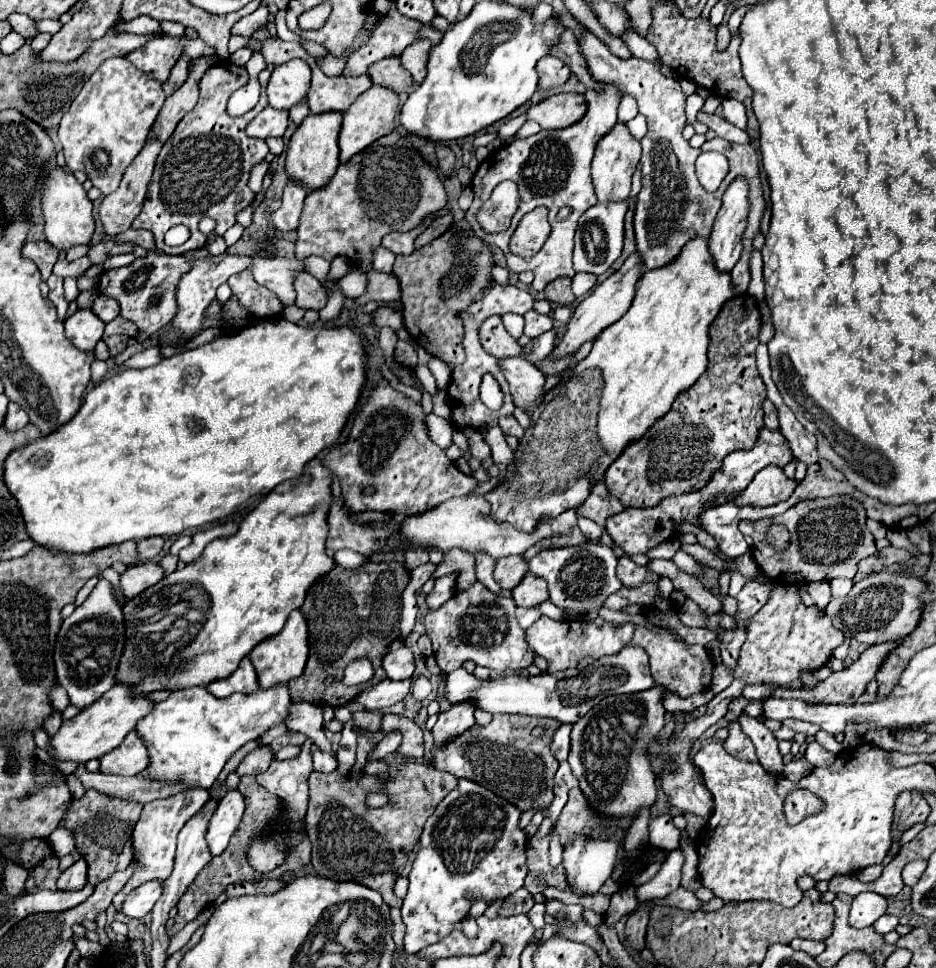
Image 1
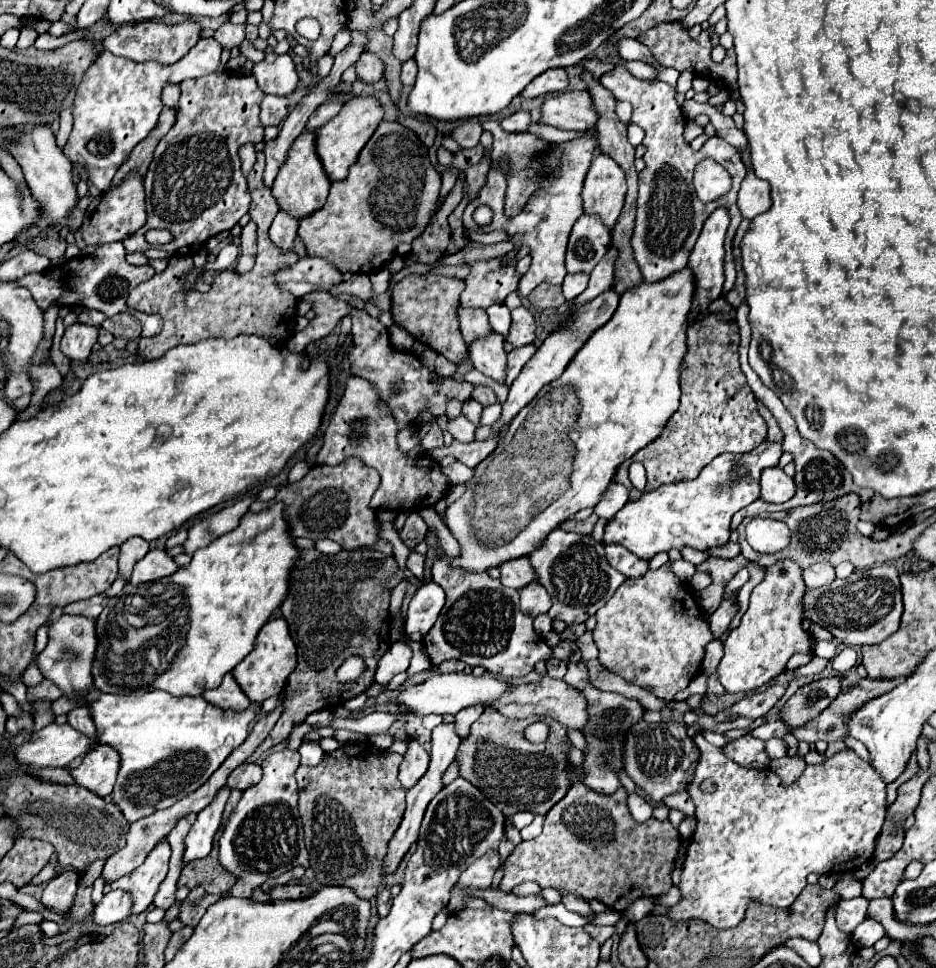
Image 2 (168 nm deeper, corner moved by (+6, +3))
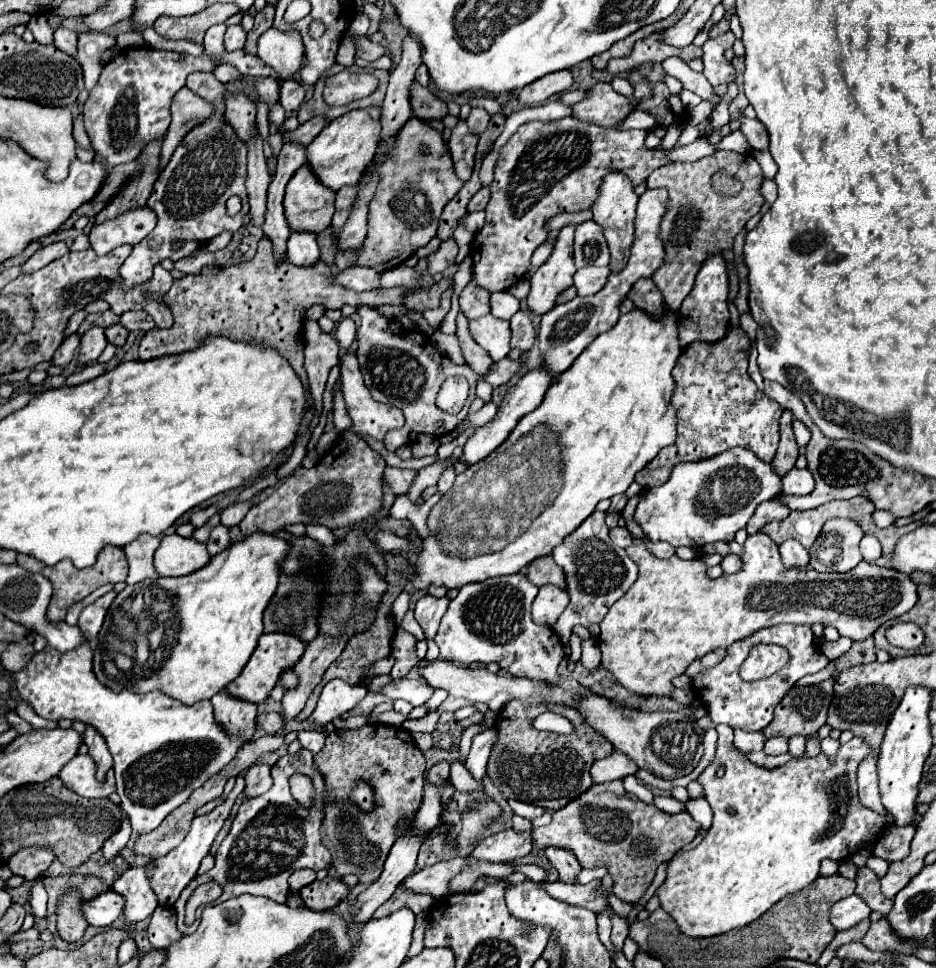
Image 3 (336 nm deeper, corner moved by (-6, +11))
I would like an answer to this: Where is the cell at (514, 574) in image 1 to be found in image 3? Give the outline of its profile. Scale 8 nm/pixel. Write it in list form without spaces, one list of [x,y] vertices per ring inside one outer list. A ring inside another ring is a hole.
[[[550,555],[532,561],[528,565],[526,577],[534,585],[538,585],[538,587],[542,587],[542,585],[556,585],[556,587],[564,589],[564,585],[566,585],[566,581],[564,581],[564,569],[560,569]]]

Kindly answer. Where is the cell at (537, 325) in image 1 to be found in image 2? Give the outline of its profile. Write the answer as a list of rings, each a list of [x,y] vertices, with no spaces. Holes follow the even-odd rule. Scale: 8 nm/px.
[[[518,307],[512,311],[512,327],[508,333],[508,341],[514,347],[522,347],[532,343],[536,337],[536,321],[534,315],[526,307]]]

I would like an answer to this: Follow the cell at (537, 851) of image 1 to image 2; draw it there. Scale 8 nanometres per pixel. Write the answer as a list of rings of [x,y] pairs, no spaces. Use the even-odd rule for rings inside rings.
[[[574,783],[564,801],[550,809],[544,817],[544,831],[532,839],[522,841],[506,859],[506,879],[502,879],[499,888],[510,893],[516,885],[524,881],[534,881],[540,887],[554,887],[562,893],[574,893],[586,901],[596,899],[606,903],[614,911],[624,911],[638,897],[654,897],[664,895],[672,887],[672,869],[678,857],[680,835],[678,829],[672,827],[670,821],[650,819],[648,823],[636,823],[628,813],[626,805],[626,789],[620,787],[612,795],[600,795],[584,787],[582,783]]]

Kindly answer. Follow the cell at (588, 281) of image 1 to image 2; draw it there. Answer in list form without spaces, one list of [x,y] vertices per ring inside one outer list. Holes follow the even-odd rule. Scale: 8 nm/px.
[[[580,273],[580,275],[566,275],[564,283],[562,283],[562,289],[564,289],[564,297],[568,301],[576,299],[588,285],[588,275],[586,273]]]

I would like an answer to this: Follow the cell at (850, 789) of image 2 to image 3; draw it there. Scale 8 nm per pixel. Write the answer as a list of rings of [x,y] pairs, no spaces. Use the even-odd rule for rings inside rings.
[[[718,725],[718,751],[714,763],[698,777],[704,785],[706,799],[714,811],[714,823],[704,841],[690,849],[680,851],[666,867],[666,879],[656,889],[660,907],[676,921],[680,933],[688,937],[714,937],[736,927],[746,927],[766,913],[784,895],[796,893],[808,887],[820,869],[822,859],[848,859],[852,857],[864,841],[884,827],[884,817],[862,807],[856,789],[856,769],[858,763],[868,755],[868,745],[864,739],[854,737],[846,745],[840,745],[834,763],[820,753],[816,757],[792,757],[788,763],[776,769],[764,769],[752,765],[742,757],[740,751],[732,749],[732,727]],[[724,765],[726,773],[722,779],[716,777],[716,767]],[[728,807],[736,807],[736,815],[728,815]]]

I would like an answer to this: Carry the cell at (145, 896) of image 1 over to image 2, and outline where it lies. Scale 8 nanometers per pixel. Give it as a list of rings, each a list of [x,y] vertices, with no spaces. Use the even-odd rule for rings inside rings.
[[[110,891],[94,909],[94,921],[98,925],[112,925],[128,919],[132,913],[132,895],[124,891]]]

